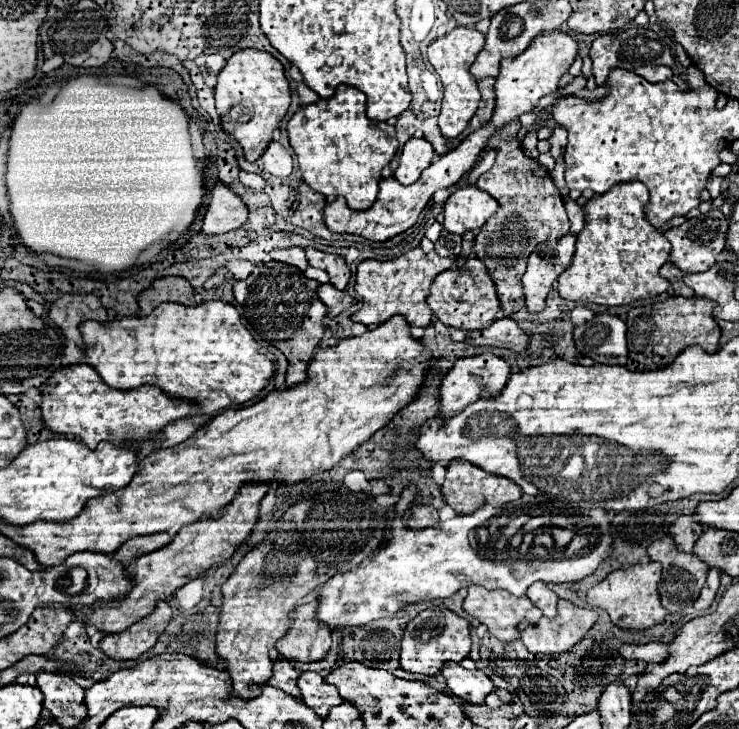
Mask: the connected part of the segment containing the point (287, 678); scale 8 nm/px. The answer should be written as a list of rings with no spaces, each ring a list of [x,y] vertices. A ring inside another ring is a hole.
[[[279,658],[273,662],[273,676],[269,678],[269,684],[291,694],[291,696],[295,696],[295,698],[299,698],[301,694],[297,688],[297,676],[299,676],[297,670],[287,660]]]

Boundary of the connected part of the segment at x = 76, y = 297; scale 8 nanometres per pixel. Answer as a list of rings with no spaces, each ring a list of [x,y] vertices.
[[[63,294],[49,308],[49,320],[53,320],[65,334],[65,338],[73,340],[79,348],[83,348],[81,332],[77,326],[85,320],[107,320],[107,310],[93,294]]]

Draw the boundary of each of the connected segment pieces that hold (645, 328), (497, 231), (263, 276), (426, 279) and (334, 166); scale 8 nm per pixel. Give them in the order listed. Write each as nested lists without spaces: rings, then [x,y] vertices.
[[[669,296],[663,302],[631,308],[627,314],[627,346],[629,362],[627,368],[633,372],[651,372],[669,366],[683,348],[701,346],[705,352],[717,352],[719,326],[713,318],[715,304],[707,298],[683,298]]]
[[[517,122],[517,128],[503,128],[501,132],[495,132],[495,136],[489,140],[489,148],[497,148],[495,164],[477,180],[477,186],[497,198],[501,206],[497,214],[477,232],[475,254],[485,262],[487,270],[493,276],[505,316],[523,308],[521,276],[525,274],[527,258],[535,246],[545,240],[559,240],[569,232],[563,198],[549,172],[541,168],[537,160],[531,160],[523,154],[521,144],[517,142],[519,128],[521,124]]]
[[[275,260],[259,264],[249,278],[233,284],[235,300],[243,308],[243,324],[255,338],[267,340],[287,356],[287,386],[305,380],[307,364],[325,330],[325,306],[317,298],[317,286],[319,282],[309,280],[299,268]]]
[[[419,246],[395,260],[385,260],[385,262],[363,260],[363,262],[359,262],[355,290],[363,298],[363,306],[361,306],[361,310],[357,310],[351,316],[351,320],[371,326],[371,324],[383,324],[389,318],[399,314],[399,316],[405,316],[411,326],[427,328],[433,318],[433,312],[425,302],[425,298],[429,294],[429,284],[433,282],[433,278],[439,272],[449,270],[451,266],[453,266],[451,258],[443,258],[435,250],[425,254]]]
[[[341,84],[331,98],[297,110],[287,124],[289,144],[297,154],[303,180],[323,196],[343,196],[353,210],[367,210],[375,202],[381,170],[397,152],[395,128],[367,118],[365,102],[367,96],[359,88]]]

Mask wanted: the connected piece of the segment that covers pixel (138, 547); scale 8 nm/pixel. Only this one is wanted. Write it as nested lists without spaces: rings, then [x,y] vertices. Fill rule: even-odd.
[[[159,532],[159,534],[149,534],[149,536],[137,536],[137,538],[131,538],[129,542],[125,542],[115,554],[113,558],[121,564],[129,564],[131,560],[143,556],[143,554],[149,554],[149,552],[155,552],[159,548],[163,548],[165,544],[171,542],[171,536],[169,532]]]

